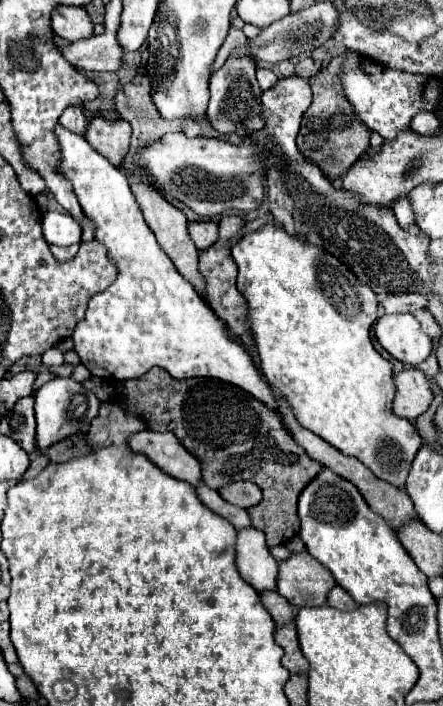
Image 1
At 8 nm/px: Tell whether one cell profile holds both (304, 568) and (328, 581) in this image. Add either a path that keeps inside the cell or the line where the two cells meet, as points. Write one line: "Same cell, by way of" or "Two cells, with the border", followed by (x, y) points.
Same cell, by way of (317, 570)

